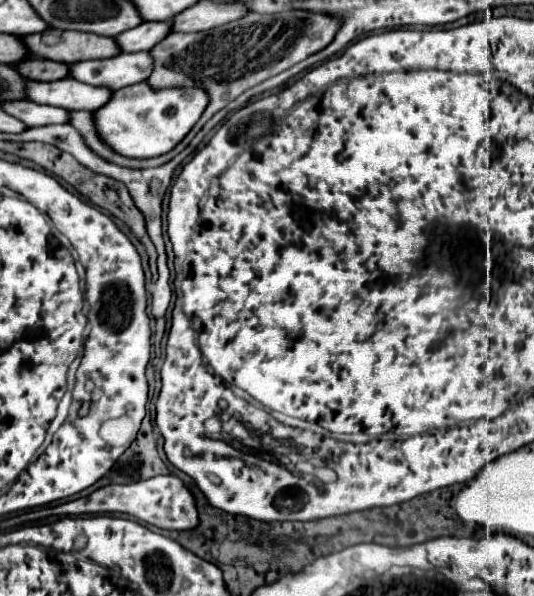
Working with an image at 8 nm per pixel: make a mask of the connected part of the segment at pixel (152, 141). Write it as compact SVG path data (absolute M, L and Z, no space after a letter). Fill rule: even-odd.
M145 82L125 86L113 92L111 100L93 112L93 124L99 138L117 154L135 160L157 158L173 150L195 126L207 106L207 94L199 88L153 90Z

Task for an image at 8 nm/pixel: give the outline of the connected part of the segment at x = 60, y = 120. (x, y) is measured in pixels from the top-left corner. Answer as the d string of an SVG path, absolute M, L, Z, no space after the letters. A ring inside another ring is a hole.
M5 100L1 108L19 118L25 126L47 126L47 124L65 124L69 118L67 110L55 108L55 106L43 106L35 104L31 100Z

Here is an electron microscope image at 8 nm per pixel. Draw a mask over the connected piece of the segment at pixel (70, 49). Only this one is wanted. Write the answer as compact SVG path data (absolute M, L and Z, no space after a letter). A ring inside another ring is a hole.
M45 30L39 34L23 36L31 56L57 60L63 64L75 64L81 60L111 58L119 54L119 48L113 38L103 38L97 34L83 34L71 30Z

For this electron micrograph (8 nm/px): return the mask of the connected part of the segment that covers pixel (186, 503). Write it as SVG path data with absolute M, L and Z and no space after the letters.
M155 476L151 480L141 480L133 484L109 484L105 488L95 490L89 496L63 502L51 508L51 514L57 516L79 516L79 514L103 514L103 512L121 512L131 514L141 522L153 524L157 528L167 530L193 530L199 524L199 514L195 506L193 494L185 488L185 484L177 476Z

